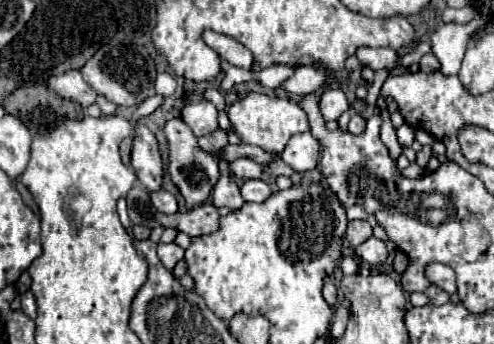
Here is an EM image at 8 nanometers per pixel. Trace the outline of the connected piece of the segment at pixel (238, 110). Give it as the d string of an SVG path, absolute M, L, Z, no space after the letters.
M248 92L246 98L236 100L228 108L228 116L230 116L234 132L240 136L244 144L254 144L276 154L282 152L290 136L308 130L306 112L296 102L292 102L290 98L280 98L280 96L262 94L262 92Z

